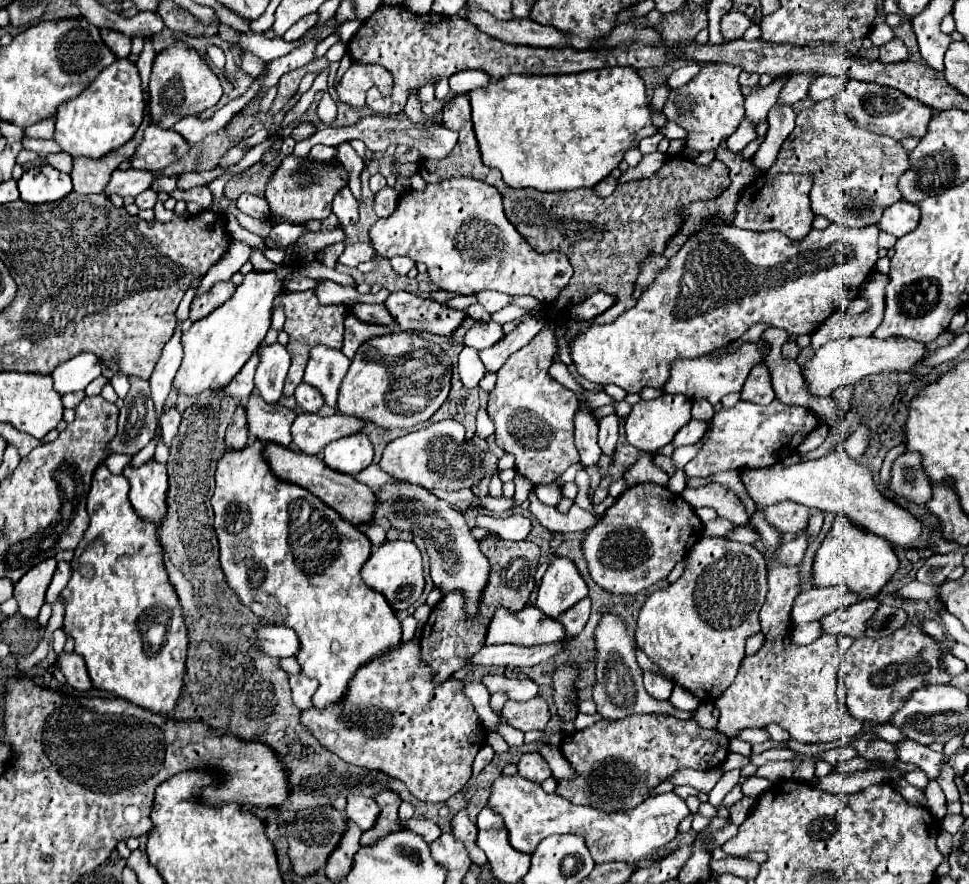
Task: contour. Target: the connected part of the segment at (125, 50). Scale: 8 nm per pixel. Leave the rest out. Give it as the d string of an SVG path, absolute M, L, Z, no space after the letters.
M101 30L101 38L103 42L115 52L117 58L127 58L131 52L131 38L117 34L115 30Z

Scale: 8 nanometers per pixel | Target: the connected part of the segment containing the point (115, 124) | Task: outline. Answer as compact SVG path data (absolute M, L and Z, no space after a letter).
M117 60L107 66L77 98L59 106L53 140L73 158L101 158L133 138L143 120L143 110L145 100L135 64L129 60Z

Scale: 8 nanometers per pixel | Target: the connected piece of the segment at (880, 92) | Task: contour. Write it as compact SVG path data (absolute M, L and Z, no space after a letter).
M849 80L845 90L837 94L837 112L847 114L853 122L859 124L859 128L871 130L875 134L885 134L895 140L901 140L907 136L923 138L927 134L929 120L933 118L933 110L917 102L915 98L909 98L903 92L893 88L885 88L879 84L865 84L859 80Z

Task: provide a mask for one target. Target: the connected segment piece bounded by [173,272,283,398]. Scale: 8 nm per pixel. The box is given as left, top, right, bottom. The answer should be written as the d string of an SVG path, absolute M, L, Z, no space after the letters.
M249 272L229 302L211 312L207 318L193 322L193 326L181 336L183 362L173 380L173 390L191 398L205 390L227 386L263 342L271 324L273 298L281 290L283 280L279 280L275 274Z

